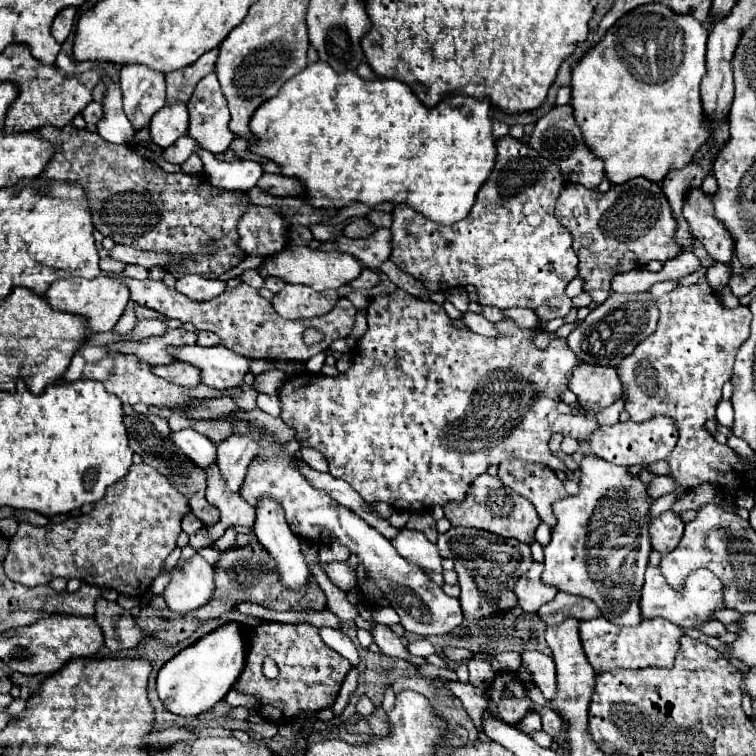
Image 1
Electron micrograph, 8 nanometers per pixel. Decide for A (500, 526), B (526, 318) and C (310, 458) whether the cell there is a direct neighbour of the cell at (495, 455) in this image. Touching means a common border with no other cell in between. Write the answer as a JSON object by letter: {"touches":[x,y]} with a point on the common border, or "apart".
{"A":{"touches":[466,491]},"B":{"touches":[519,326]},"C":{"touches":[321,453]}}

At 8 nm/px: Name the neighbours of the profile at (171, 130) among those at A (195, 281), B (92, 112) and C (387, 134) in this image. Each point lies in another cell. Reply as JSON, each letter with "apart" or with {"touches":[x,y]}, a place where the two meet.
{"A":"apart","B":"apart","C":"apart"}

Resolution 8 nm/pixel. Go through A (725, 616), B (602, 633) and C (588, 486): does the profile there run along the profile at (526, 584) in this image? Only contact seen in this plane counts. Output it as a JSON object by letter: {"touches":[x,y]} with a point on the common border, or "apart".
{"A":"apart","B":"apart","C":{"touches":[544,582]}}

